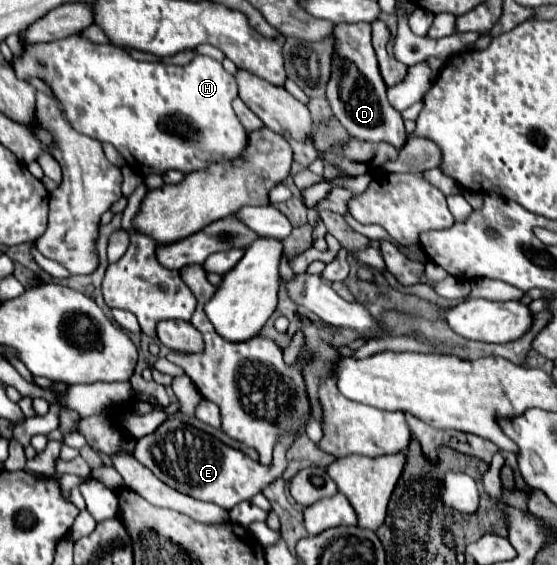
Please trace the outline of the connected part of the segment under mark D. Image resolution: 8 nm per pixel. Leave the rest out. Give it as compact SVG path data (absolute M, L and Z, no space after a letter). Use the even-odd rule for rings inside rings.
M338 24L334 28L336 50L332 60L332 78L326 88L328 102L332 106L334 116L342 122L350 136L368 142L390 142L396 148L406 144L404 120L398 110L390 106L386 96L386 84L382 82L382 74L378 70L378 60L370 42L370 24Z

